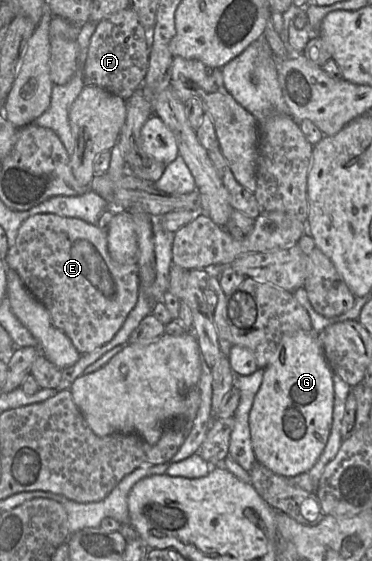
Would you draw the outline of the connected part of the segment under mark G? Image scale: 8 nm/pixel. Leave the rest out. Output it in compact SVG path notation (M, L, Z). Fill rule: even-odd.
M296 331L282 338L272 361L264 369L261 386L249 413L251 443L257 462L285 477L308 472L315 465L326 446L332 426L333 374L315 332Z

